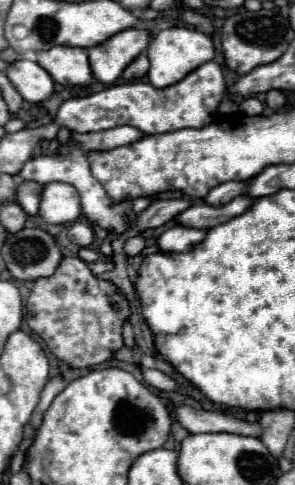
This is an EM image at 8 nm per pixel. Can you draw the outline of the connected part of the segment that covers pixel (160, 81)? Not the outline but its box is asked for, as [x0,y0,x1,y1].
[146,27,216,89]

